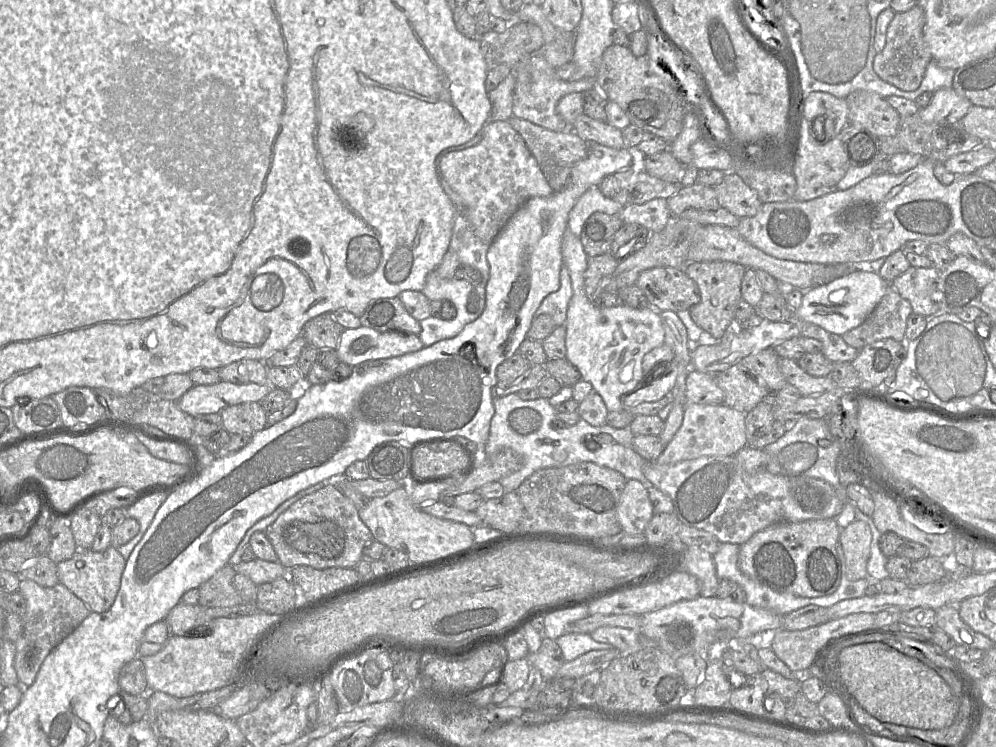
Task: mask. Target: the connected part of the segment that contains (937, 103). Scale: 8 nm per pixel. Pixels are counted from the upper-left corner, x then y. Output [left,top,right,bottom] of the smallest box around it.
[918,88,973,123]

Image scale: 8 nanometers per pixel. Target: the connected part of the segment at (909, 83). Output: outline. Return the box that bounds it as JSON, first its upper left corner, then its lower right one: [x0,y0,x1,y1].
[873,4,932,91]

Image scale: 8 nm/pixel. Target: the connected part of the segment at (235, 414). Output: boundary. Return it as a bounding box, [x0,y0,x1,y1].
[220,402,267,435]

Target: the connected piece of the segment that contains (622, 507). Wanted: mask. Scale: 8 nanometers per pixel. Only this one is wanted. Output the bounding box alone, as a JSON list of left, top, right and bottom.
[617,480,653,535]

